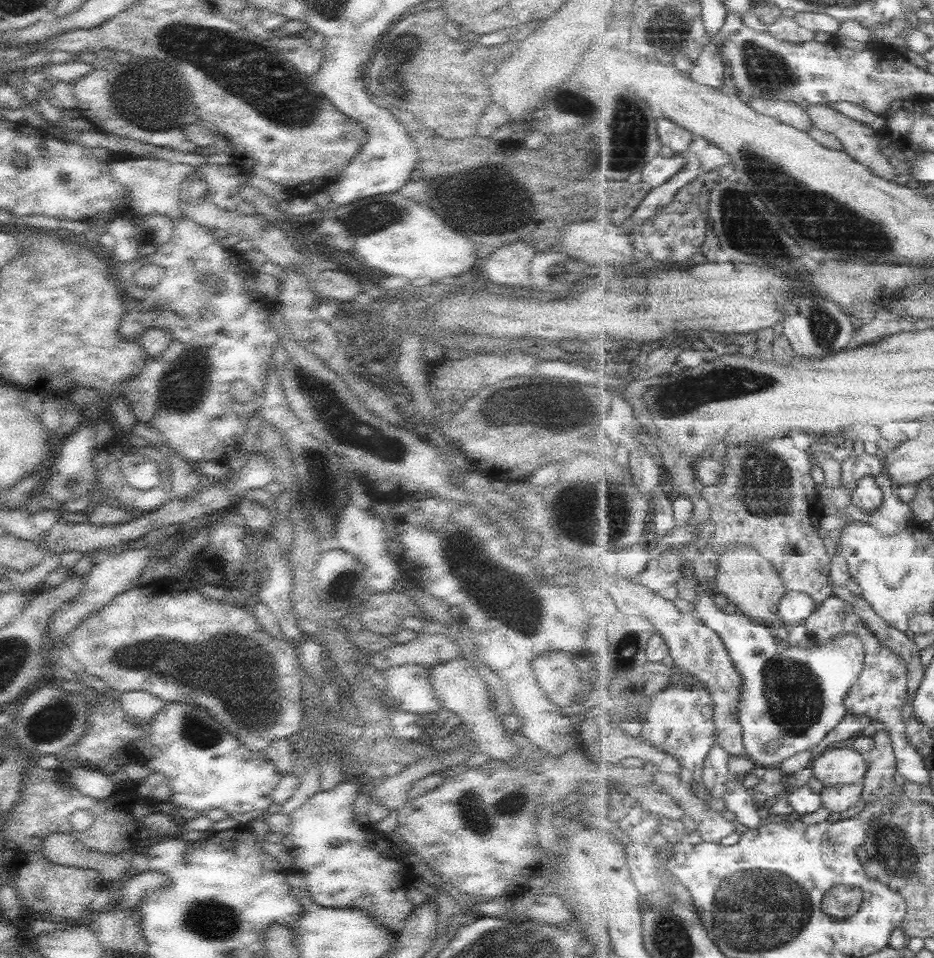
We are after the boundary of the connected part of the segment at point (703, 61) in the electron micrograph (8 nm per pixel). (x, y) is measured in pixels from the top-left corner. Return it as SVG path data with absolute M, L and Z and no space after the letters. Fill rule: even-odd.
M715 42L709 43L690 71L695 83L721 89L725 84L725 63Z

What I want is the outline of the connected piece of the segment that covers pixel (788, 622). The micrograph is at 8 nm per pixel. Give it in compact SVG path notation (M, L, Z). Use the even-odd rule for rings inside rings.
M786 591L778 606L780 622L784 627L797 626L815 612L816 600L807 593Z

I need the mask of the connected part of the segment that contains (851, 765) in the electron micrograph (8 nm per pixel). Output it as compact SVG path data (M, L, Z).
M853 747L830 749L812 762L812 776L824 787L862 784L867 770L866 755Z

